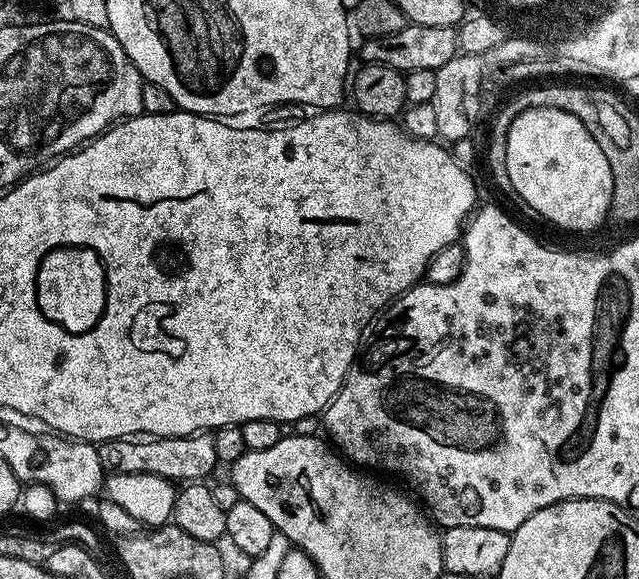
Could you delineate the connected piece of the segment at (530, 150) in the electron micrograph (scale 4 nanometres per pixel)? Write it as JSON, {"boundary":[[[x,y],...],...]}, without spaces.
{"boundary":[[[549,108],[525,110],[509,126],[506,164],[514,195],[519,195],[537,215],[544,216],[549,223],[568,228],[571,232],[587,232],[597,227],[603,219],[608,219],[613,198],[613,174],[609,158],[605,158],[593,134],[589,134],[589,130],[580,120],[573,118],[573,114]]]}

